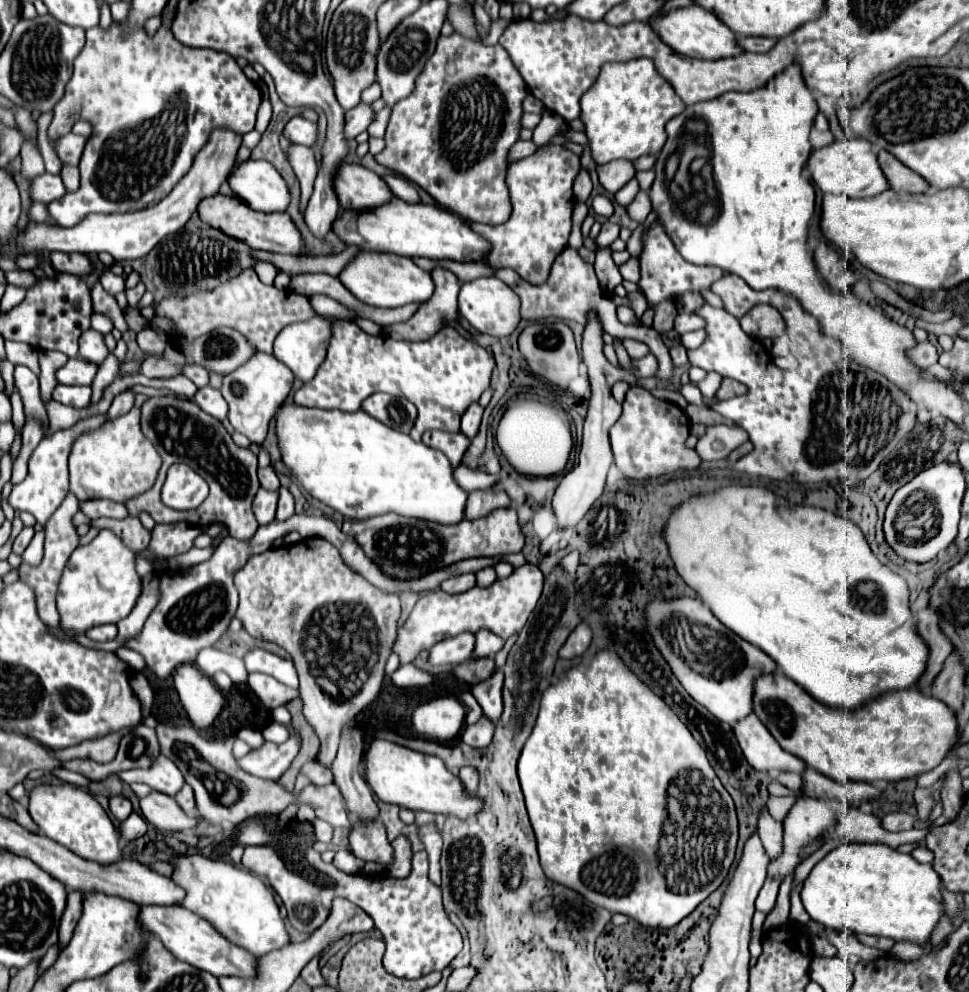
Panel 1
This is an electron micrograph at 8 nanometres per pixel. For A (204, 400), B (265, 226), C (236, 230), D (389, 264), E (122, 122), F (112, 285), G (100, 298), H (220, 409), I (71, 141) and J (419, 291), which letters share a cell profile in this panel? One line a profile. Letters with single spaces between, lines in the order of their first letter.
A H
B C
D J
E
F
G
I

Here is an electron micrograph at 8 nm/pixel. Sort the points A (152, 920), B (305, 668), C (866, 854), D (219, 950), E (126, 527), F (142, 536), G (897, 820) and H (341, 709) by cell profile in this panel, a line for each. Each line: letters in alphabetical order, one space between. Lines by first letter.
A D
B H
C
E F
G

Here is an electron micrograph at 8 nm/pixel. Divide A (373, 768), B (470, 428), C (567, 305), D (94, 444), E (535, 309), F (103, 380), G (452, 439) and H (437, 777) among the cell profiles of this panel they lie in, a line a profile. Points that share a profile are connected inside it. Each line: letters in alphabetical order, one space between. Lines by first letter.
A H
B
C E
D
F
G

